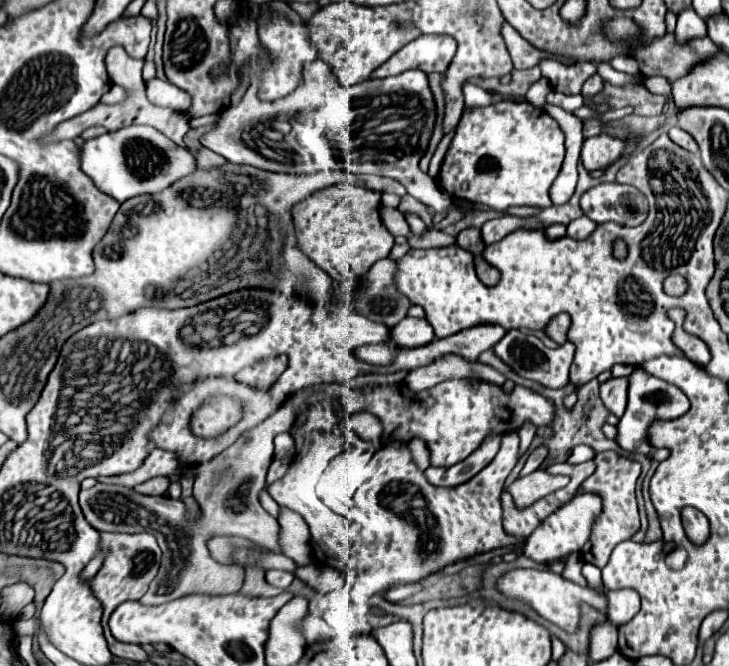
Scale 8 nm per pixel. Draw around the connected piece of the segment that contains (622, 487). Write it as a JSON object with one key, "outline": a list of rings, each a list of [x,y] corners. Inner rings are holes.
{"outline":[[[614,451],[598,453],[594,457],[594,463],[596,463],[596,471],[584,481],[584,485],[580,485],[576,495],[596,493],[602,499],[602,513],[594,521],[594,527],[590,531],[590,541],[588,541],[590,547],[584,545],[580,555],[586,563],[604,567],[610,559],[612,549],[618,543],[632,539],[632,535],[640,529],[640,515],[638,515],[638,503],[636,503],[636,479],[640,477],[640,463],[620,457]]]}

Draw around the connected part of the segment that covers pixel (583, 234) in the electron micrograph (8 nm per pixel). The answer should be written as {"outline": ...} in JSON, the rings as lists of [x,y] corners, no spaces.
{"outline":[[[580,217],[580,219],[574,219],[570,225],[568,225],[568,237],[572,239],[586,239],[592,231],[596,229],[596,223],[590,221],[588,217]]]}

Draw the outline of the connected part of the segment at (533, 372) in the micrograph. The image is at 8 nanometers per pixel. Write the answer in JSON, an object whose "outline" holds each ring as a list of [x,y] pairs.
{"outline":[[[516,329],[508,331],[500,343],[494,345],[492,349],[514,373],[518,373],[520,377],[524,379],[532,379],[532,381],[538,381],[540,385],[544,387],[550,387],[550,389],[560,389],[560,387],[566,387],[568,385],[568,371],[570,371],[570,365],[572,365],[572,359],[574,359],[574,345],[570,341],[566,341],[562,347],[558,349],[548,349],[544,347],[544,343],[534,337],[534,335],[524,335]]]}

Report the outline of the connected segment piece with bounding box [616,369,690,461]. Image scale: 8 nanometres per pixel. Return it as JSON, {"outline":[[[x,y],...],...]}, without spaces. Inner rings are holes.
{"outline":[[[636,369],[630,375],[630,387],[628,387],[628,407],[626,413],[622,415],[622,419],[618,421],[616,429],[616,443],[624,449],[624,451],[632,451],[632,453],[644,453],[646,457],[654,459],[654,461],[664,461],[668,457],[668,449],[654,449],[646,443],[646,429],[650,425],[652,419],[676,419],[682,417],[686,411],[690,409],[690,401],[688,397],[674,385],[660,381],[648,373],[642,373],[640,369]]]}

